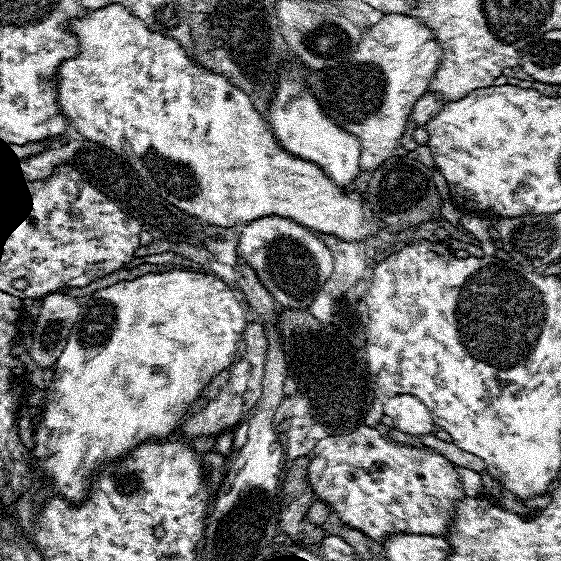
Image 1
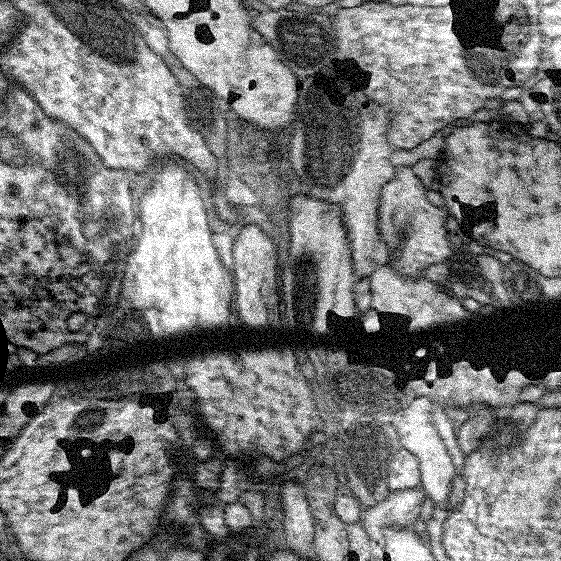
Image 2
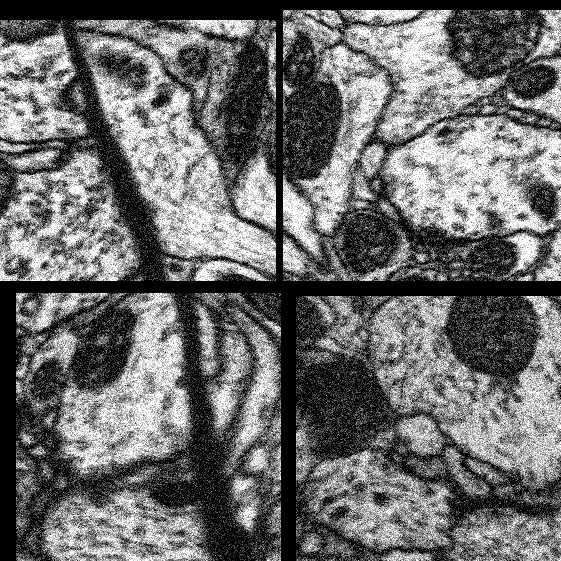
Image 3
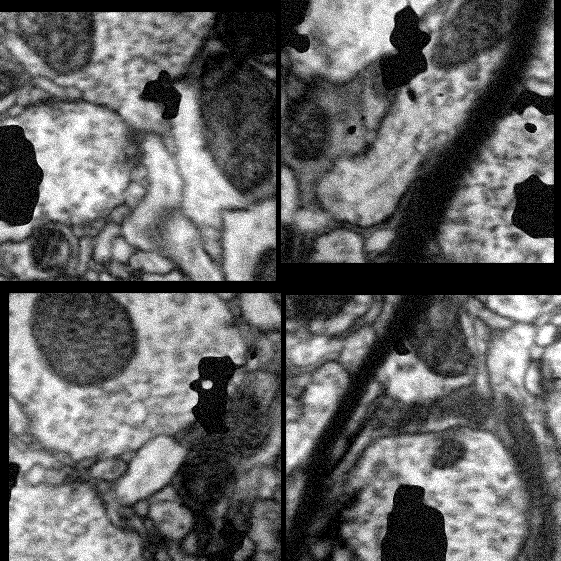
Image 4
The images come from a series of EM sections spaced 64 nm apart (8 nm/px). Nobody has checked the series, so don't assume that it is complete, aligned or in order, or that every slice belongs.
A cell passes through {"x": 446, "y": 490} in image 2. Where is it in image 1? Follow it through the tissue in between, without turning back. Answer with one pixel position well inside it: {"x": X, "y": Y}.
{"x": 410, "y": 416}

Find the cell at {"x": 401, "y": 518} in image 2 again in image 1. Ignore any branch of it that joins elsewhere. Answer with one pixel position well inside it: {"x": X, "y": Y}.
{"x": 333, "y": 548}

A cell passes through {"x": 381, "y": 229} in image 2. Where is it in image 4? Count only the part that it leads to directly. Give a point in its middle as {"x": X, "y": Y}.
{"x": 165, "y": 187}

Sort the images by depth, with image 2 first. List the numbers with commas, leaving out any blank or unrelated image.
2, 4, 3, 1

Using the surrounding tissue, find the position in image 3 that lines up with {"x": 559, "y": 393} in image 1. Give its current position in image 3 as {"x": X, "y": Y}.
{"x": 560, "y": 393}

